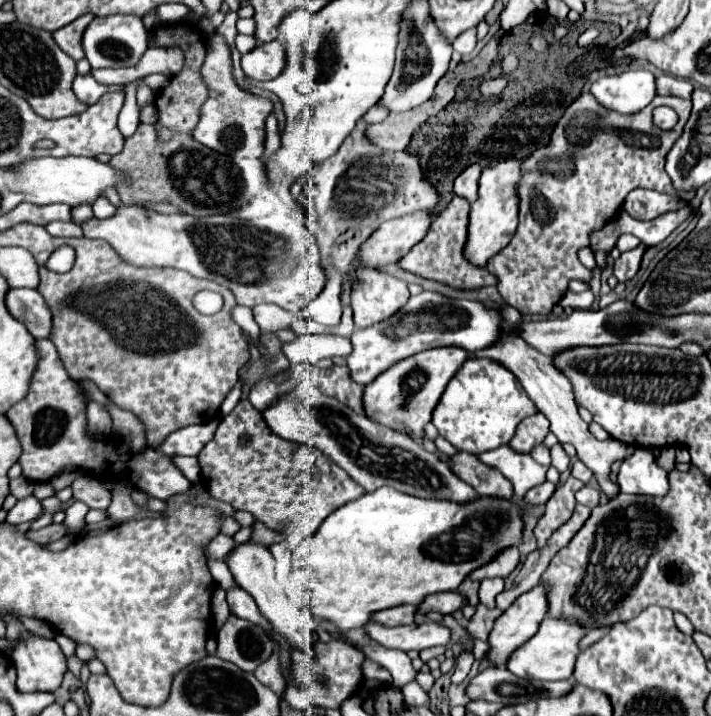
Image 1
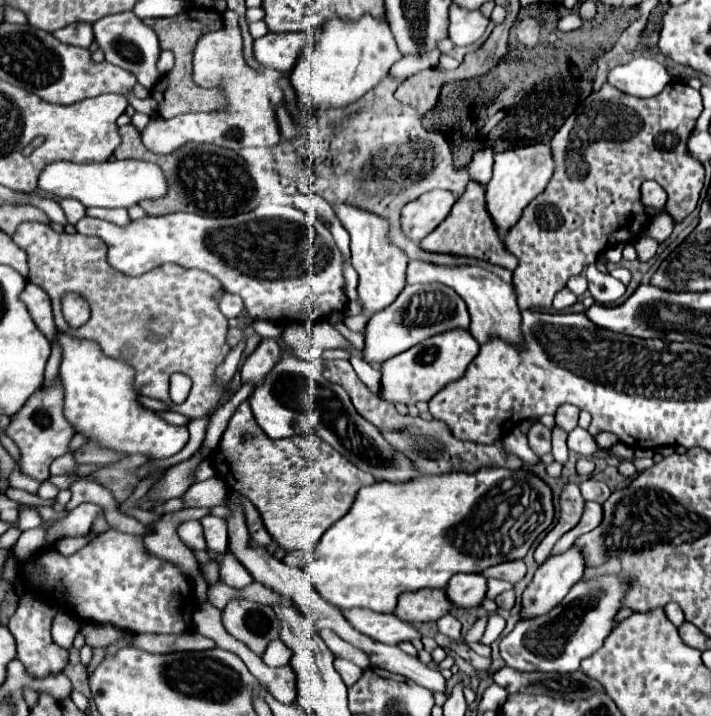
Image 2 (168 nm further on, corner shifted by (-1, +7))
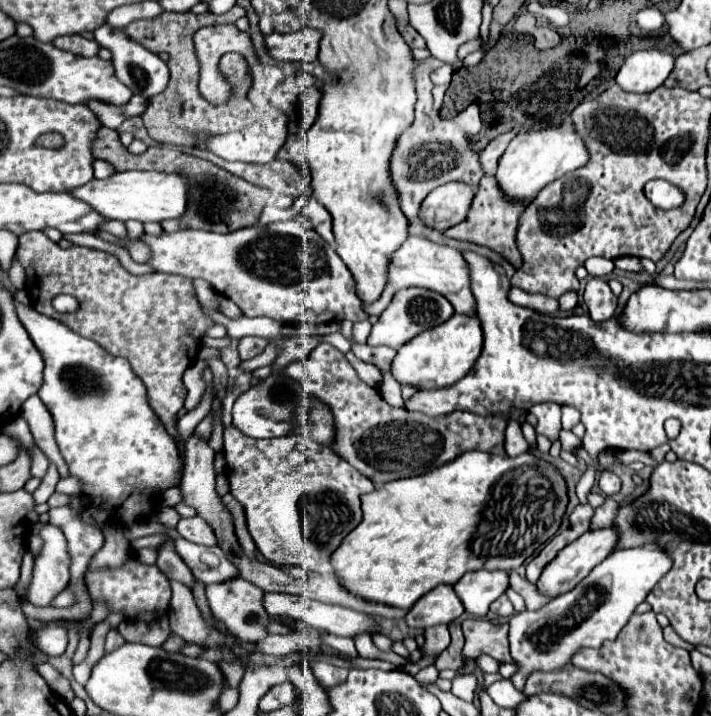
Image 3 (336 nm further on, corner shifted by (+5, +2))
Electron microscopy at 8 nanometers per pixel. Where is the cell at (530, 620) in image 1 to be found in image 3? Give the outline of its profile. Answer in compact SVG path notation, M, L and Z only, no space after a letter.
M616 525L612 527L604 527L604 529L592 529L586 531L584 535L580 535L574 543L566 545L564 551L558 553L558 557L554 561L550 561L546 565L546 571L542 571L542 577L538 579L538 589L544 595L550 597L558 597L562 593L568 593L574 585L578 585L598 563L602 563L610 553L614 553L614 549L618 547L618 529Z

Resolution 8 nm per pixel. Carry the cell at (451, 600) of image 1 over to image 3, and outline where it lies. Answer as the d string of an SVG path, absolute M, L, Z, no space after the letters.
M472 571L466 573L456 585L454 591L458 593L460 601L464 603L466 611L474 617L486 617L488 605L506 593L510 587L506 571Z

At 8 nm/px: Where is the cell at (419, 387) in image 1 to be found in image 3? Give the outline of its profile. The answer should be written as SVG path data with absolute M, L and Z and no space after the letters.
M454 313L446 323L432 327L430 331L422 331L422 335L416 335L414 339L410 339L410 343L404 343L404 347L398 349L398 355L392 361L392 377L400 385L410 383L418 389L438 389L454 385L472 369L472 365L480 357L482 343L482 325L478 323L478 317Z

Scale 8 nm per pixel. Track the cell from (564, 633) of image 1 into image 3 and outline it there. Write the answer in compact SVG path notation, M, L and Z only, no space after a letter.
M658 545L616 549L572 591L558 595L540 611L524 611L510 617L510 653L520 671L512 677L518 691L532 671L556 671L566 665L580 647L598 649L604 641L614 641L628 623L634 609L646 599L654 585L670 571L670 553Z

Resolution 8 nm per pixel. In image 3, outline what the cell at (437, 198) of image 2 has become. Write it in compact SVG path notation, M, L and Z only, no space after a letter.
M462 181L446 183L430 191L422 203L420 217L428 227L450 229L466 219L470 203L474 199L474 189Z

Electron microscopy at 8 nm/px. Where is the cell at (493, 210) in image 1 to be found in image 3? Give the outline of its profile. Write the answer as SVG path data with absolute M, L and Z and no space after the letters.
M566 119L562 125L548 125L548 127L538 127L538 129L528 129L520 133L514 143L506 149L498 163L496 179L500 183L500 189L510 197L518 201L532 201L548 183L554 179L584 167L588 163L588 149L578 135L574 123Z

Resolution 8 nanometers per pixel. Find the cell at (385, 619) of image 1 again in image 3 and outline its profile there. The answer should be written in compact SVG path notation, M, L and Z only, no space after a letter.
M438 585L430 593L426 593L422 599L416 601L416 605L406 615L406 623L414 629L426 629L440 623L448 625L460 619L462 613L464 613L464 607L454 587Z

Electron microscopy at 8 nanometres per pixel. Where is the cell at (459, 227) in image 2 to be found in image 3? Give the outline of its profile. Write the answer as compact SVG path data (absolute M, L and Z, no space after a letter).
M484 175L482 181L480 181L480 187L476 191L474 203L468 211L468 217L462 223L450 227L446 231L446 235L454 237L454 239L472 241L472 243L490 247L496 253L504 255L518 269L518 267L522 267L522 255L516 247L516 229L518 229L518 219L520 219L524 209L526 209L526 203L510 203L506 199L506 195L502 195L502 191L498 191L498 183L494 183L494 177Z

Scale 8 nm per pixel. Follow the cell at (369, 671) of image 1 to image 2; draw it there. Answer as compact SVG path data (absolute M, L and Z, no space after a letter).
M320 630L320 636L322 636L322 640L326 642L326 646L334 652L334 656L346 658L346 660L354 662L356 666L360 666L362 670L366 670L366 668L370 666L370 660L368 660L368 656L366 656L362 650L350 646L350 644L344 642L340 636L336 636L332 630Z

